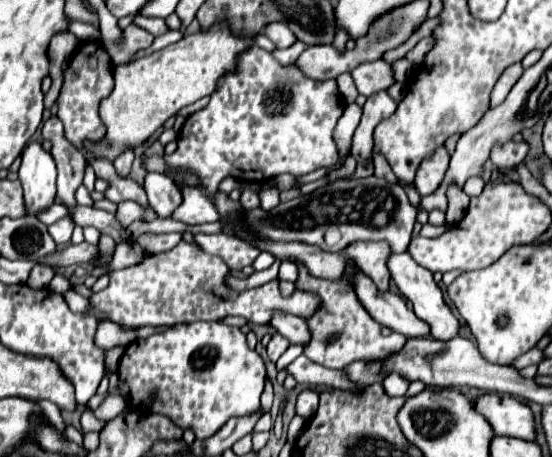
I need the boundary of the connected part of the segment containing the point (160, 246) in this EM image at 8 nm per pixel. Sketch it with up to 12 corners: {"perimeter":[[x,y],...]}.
{"perimeter":[[180,232],[142,234],[136,242],[148,252],[170,250]]}

